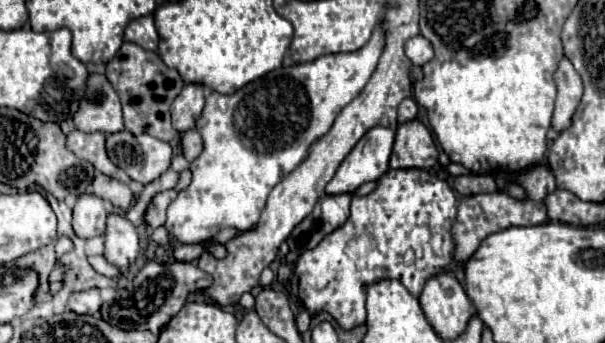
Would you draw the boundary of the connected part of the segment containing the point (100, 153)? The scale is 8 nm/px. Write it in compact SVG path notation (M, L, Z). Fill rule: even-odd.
M75 130L67 136L67 148L71 148L71 152L75 152L75 156L93 164L99 172L103 172L115 180L121 180L121 182L131 182L129 176L109 160L107 150L105 150L105 134L101 134L101 132L85 134L85 132Z

